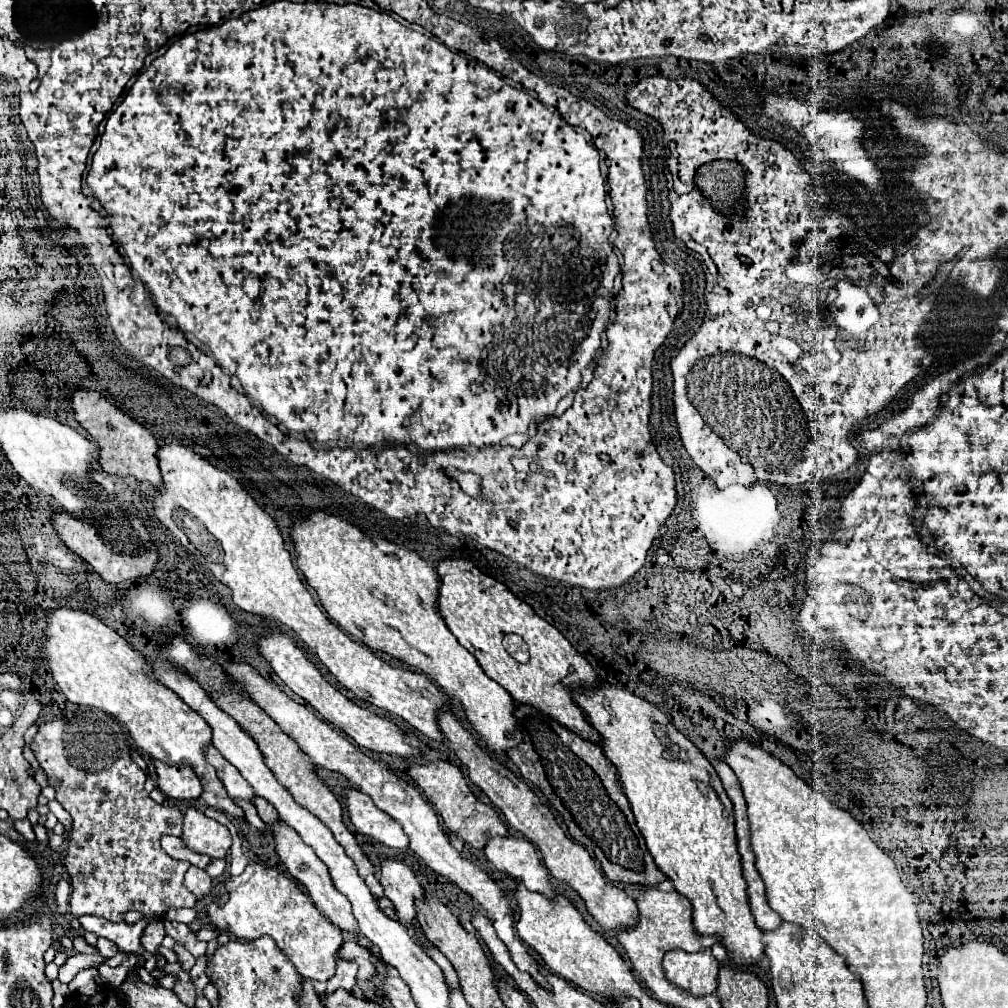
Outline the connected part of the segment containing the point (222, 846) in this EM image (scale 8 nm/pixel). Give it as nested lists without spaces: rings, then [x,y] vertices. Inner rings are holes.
[[[188,808],[184,814],[184,836],[182,840],[194,850],[208,854],[210,858],[226,858],[232,836],[226,826],[204,816],[202,812]]]

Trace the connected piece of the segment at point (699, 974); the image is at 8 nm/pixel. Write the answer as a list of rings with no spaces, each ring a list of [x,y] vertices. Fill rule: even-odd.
[[[670,950],[664,956],[664,970],[672,984],[688,990],[692,996],[714,994],[718,988],[718,962],[710,950],[688,954],[684,950]]]

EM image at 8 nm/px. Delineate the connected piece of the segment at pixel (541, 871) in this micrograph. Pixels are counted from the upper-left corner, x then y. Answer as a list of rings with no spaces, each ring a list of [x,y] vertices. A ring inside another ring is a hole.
[[[496,836],[488,840],[484,852],[496,870],[524,882],[530,892],[538,892],[550,900],[556,896],[548,880],[548,870],[540,862],[536,848],[526,838]]]

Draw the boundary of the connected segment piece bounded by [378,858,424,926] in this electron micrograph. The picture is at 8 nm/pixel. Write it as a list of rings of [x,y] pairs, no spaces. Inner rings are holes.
[[[382,858],[378,880],[384,886],[386,898],[390,898],[392,904],[396,906],[400,922],[404,926],[416,922],[416,904],[414,904],[414,900],[422,898],[424,890],[418,884],[414,872],[398,860]]]

